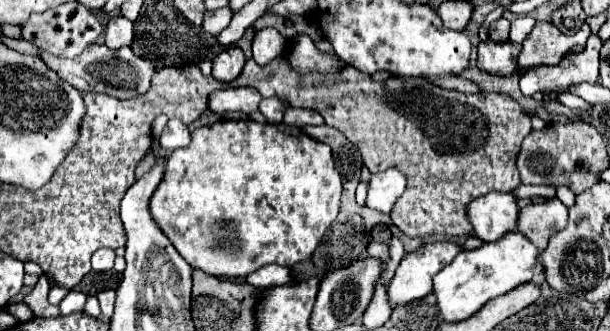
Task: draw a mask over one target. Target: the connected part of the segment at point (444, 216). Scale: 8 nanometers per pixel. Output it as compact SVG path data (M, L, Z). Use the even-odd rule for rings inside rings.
M287 50L283 54L279 54L273 62L269 62L267 66L257 66L251 60L245 62L243 66L243 72L239 74L237 78L237 86L253 86L261 92L263 98L271 98L271 96L277 96L277 98L285 98L289 102L289 106L301 106L301 108L311 108L311 110L317 110L323 118L325 118L325 124L341 130L349 142L353 142L363 158L363 164L371 170L371 172L383 172L387 168L397 168L403 172L403 176L407 178L407 190L397 198L393 210L391 210L391 220L395 222L395 226L411 236L411 238L421 238L421 236L431 236L431 234L441 234L441 236L463 236L463 234L471 234L469 230L469 220L465 220L465 202L471 202L473 198L479 198L483 194L489 194L493 190L497 192L511 192L513 188L517 188L521 184L519 180L519 174L517 174L517 166L515 166L515 160L517 160L517 150L525 138L525 134L531 130L531 116L525 114L525 110L511 98L511 96L505 96L505 94L463 94L463 92L457 92L457 90L445 90L441 86L435 86L431 84L429 80L425 78L387 78L387 80L373 80L369 74L363 74L359 72L357 68L345 64L341 72L337 74L321 74L321 72L309 72L309 74L301 74L297 70L293 70L289 66L289 58L287 58Z

